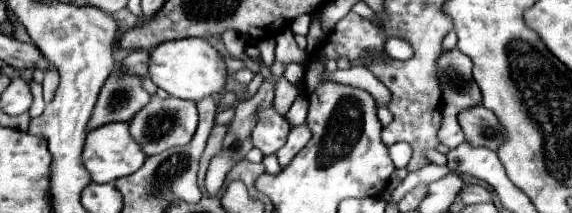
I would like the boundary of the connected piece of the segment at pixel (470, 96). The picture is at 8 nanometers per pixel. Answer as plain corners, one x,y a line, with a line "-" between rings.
452,49
452,51
444,51
438,59
438,75
440,75
440,87
442,87
442,127
438,131
438,139
442,145
446,145
448,149
456,149
458,145
462,145
466,139
464,139
464,133
460,131
460,125
456,123
456,115
458,111
462,111
464,107
470,107
470,105
476,105
476,101
482,99
480,95
480,89
472,77
472,61
458,49

